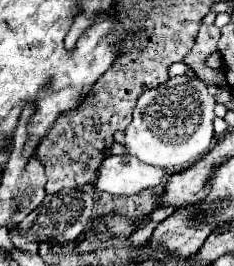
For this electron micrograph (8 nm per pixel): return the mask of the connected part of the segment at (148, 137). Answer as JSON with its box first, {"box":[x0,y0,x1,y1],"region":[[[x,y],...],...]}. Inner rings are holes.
{"box":[125,76,215,172],"region":[[[175,76],[165,84],[147,90],[137,100],[133,120],[125,130],[127,154],[145,164],[179,172],[199,160],[213,144],[213,118],[215,118],[213,90],[199,78]]]}

